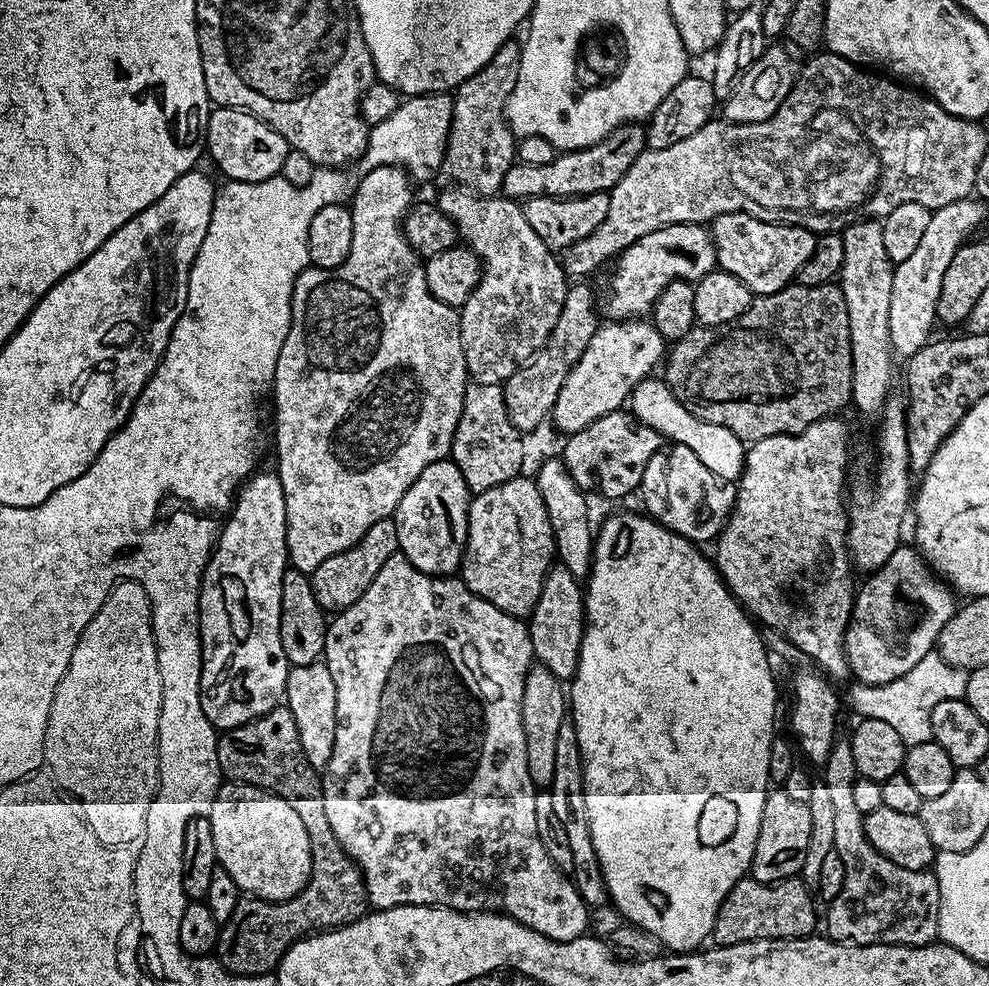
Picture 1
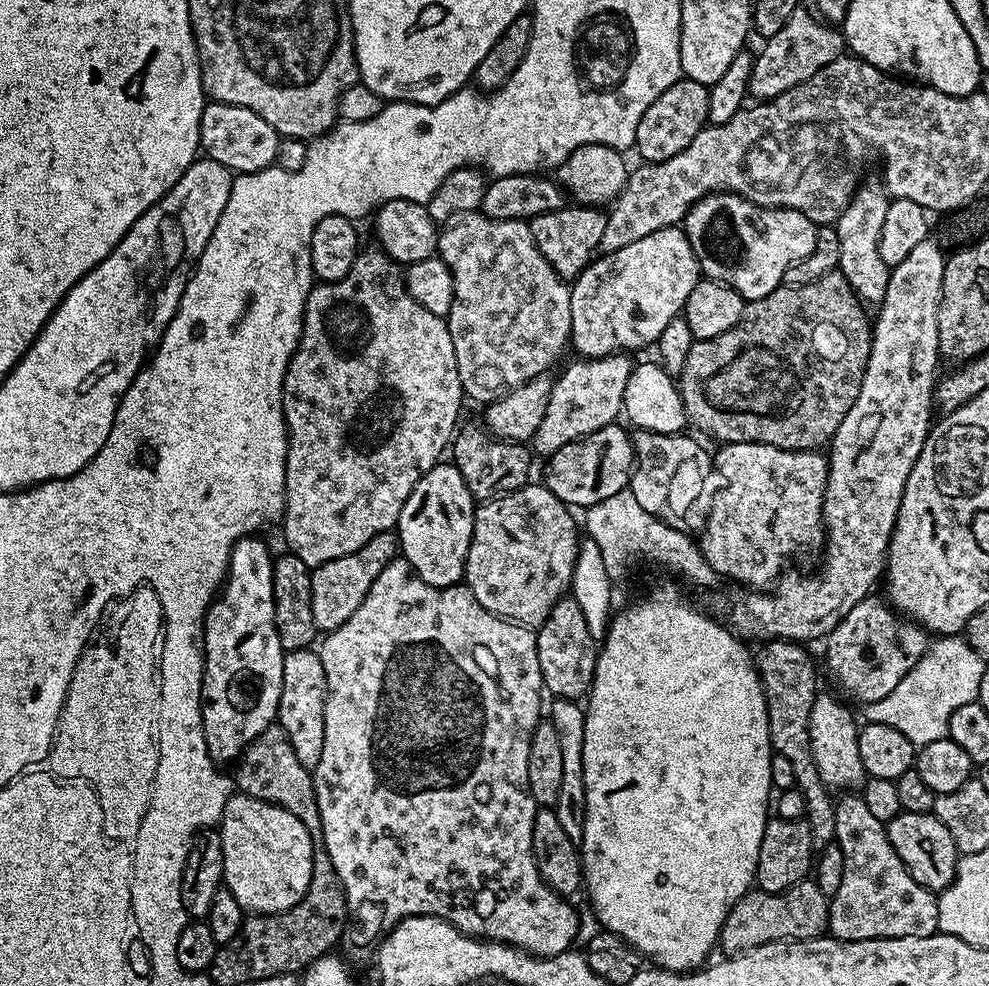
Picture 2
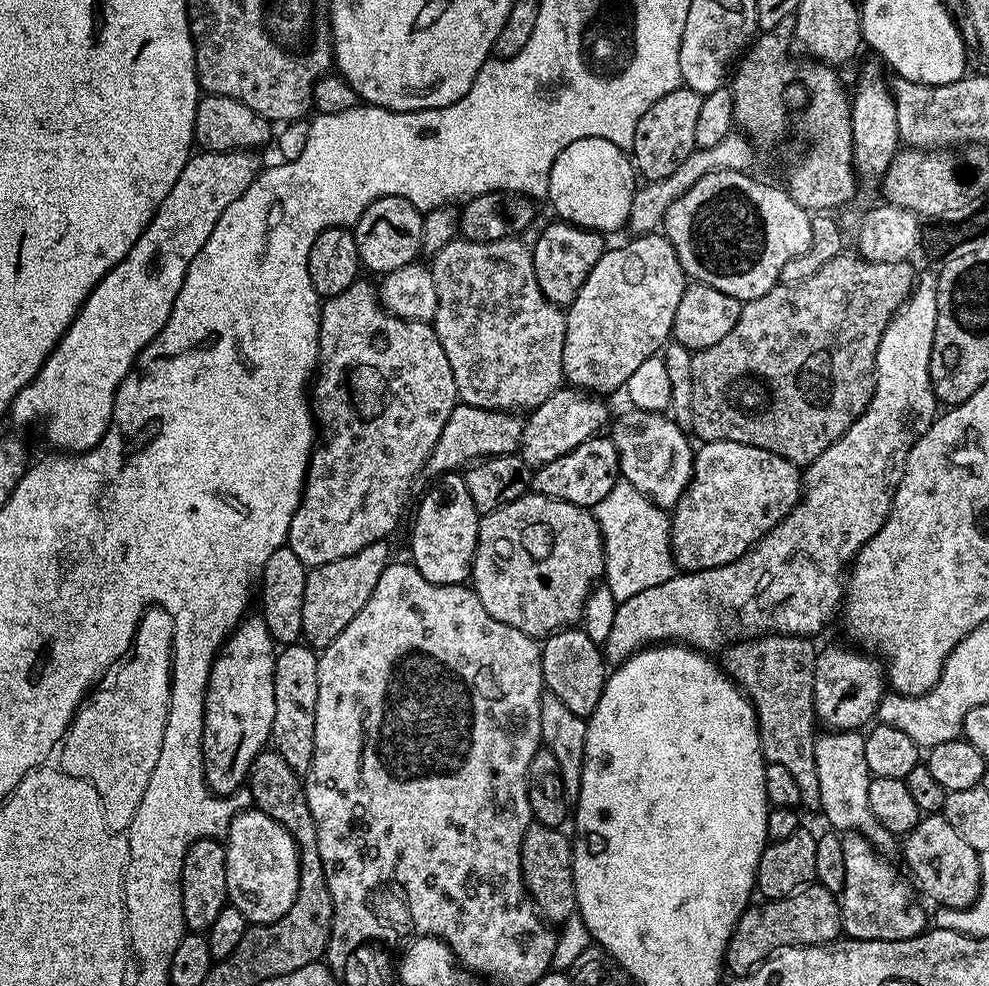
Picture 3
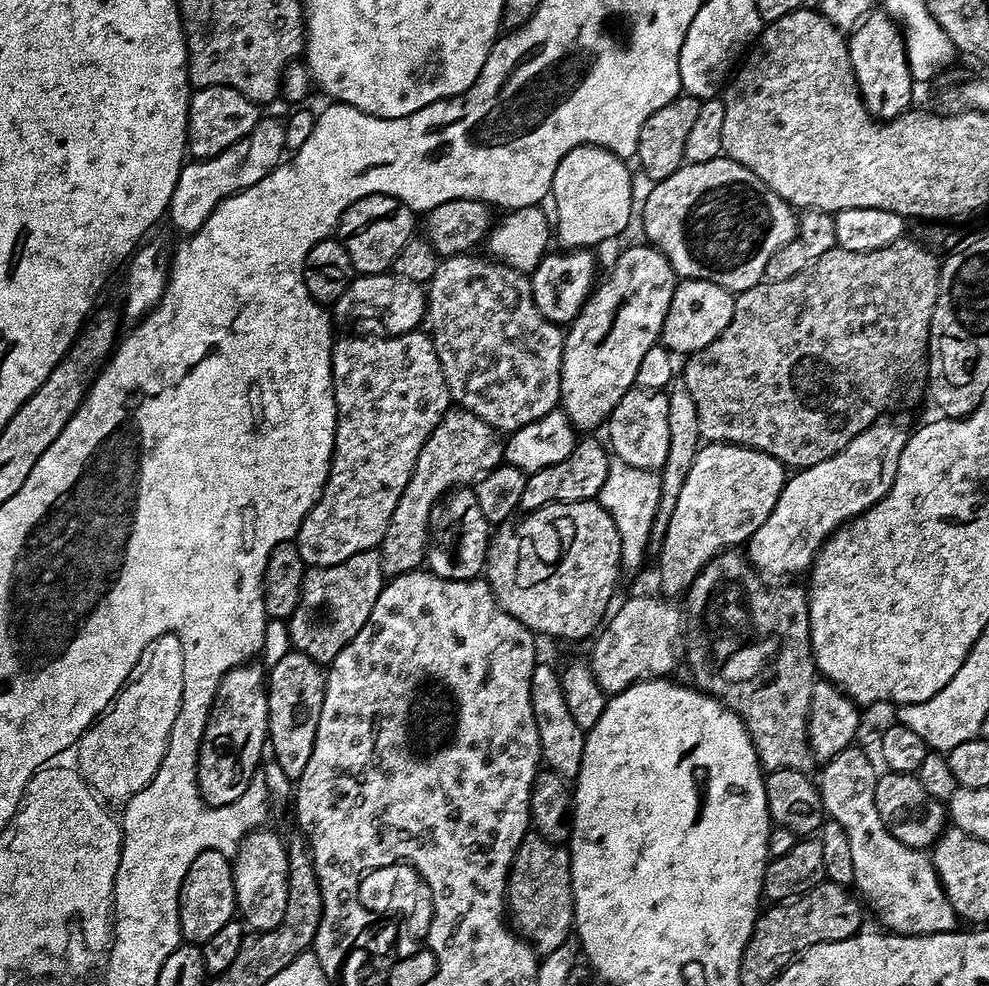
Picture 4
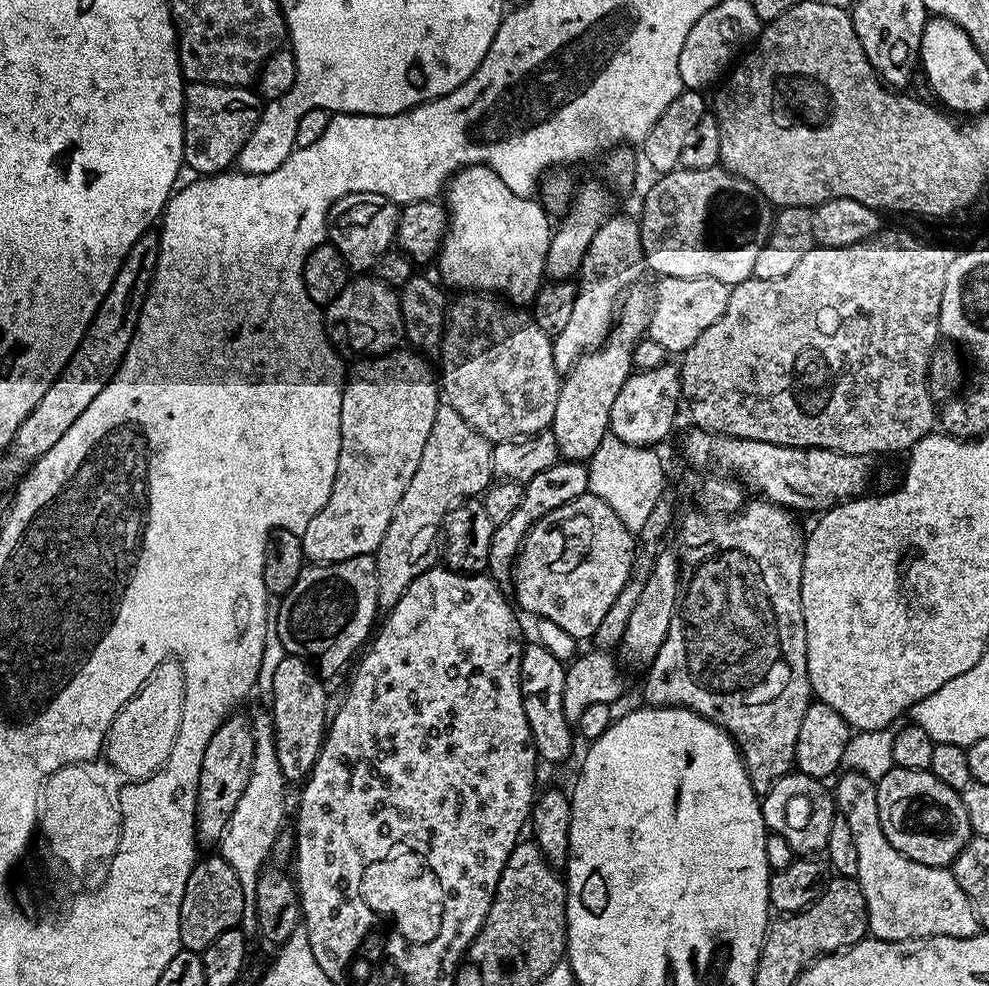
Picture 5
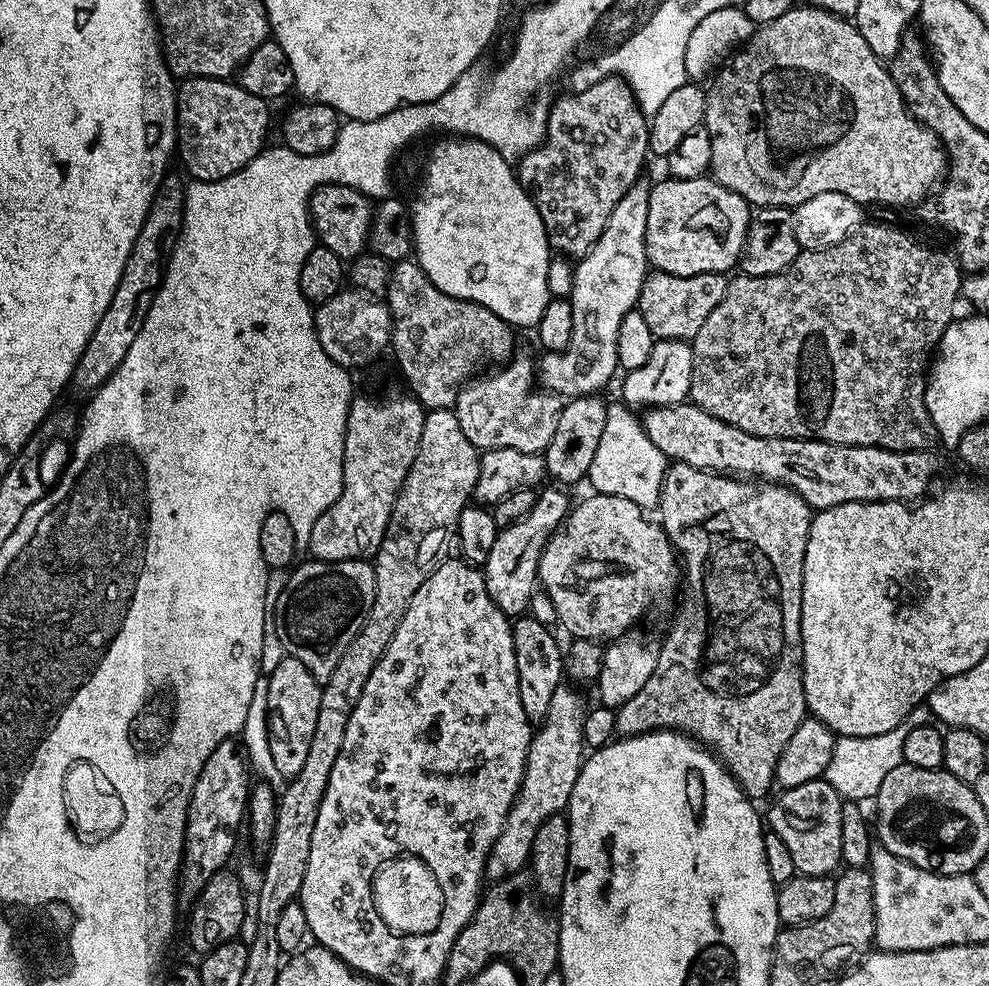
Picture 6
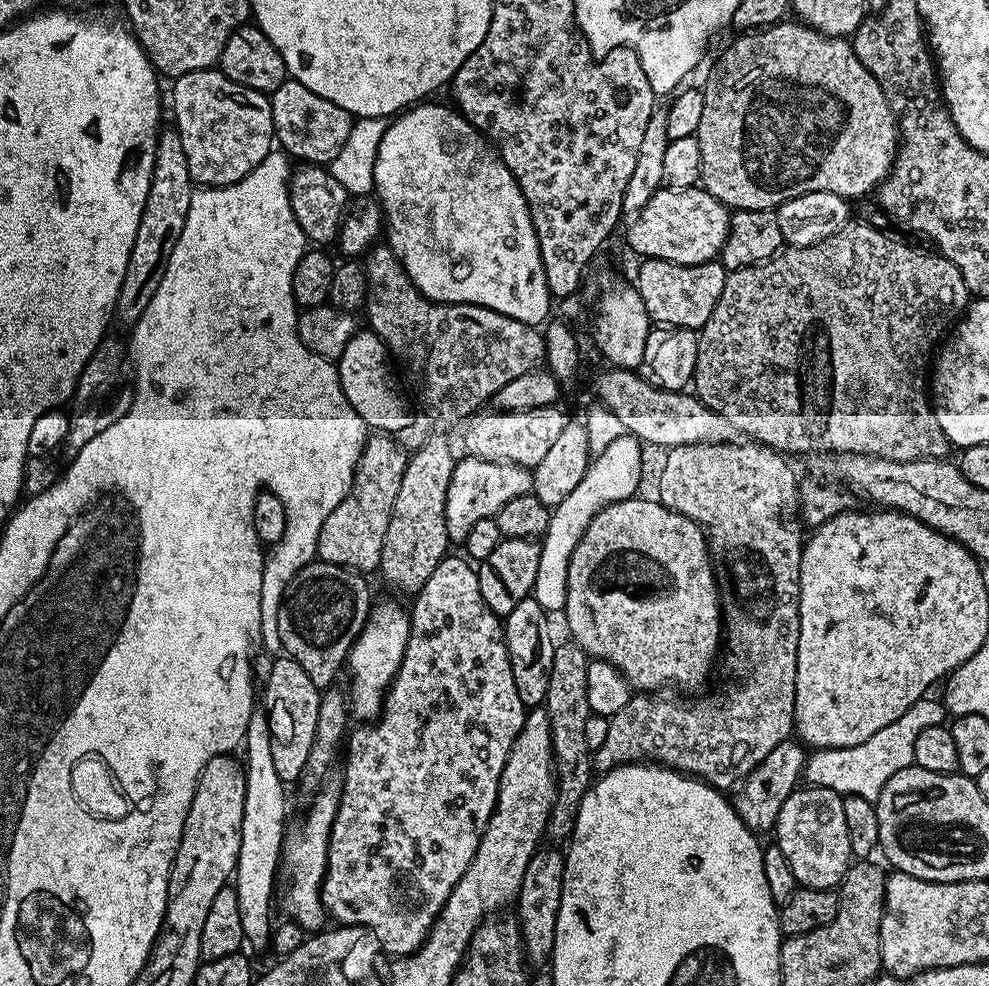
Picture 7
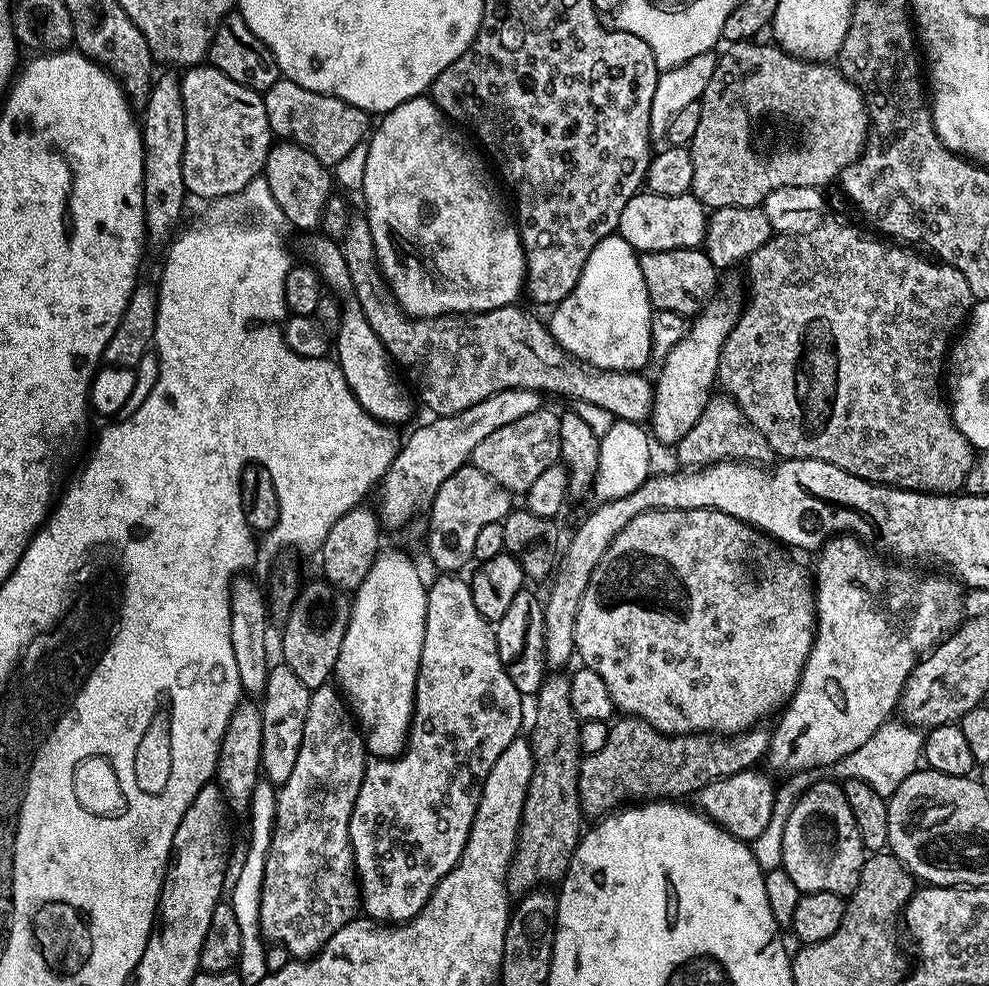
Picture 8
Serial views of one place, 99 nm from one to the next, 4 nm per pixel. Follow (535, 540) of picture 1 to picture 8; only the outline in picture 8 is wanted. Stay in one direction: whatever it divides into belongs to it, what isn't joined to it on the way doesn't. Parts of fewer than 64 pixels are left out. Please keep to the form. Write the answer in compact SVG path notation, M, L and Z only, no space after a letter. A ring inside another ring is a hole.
M656 508L653 512L638 514L630 522L626 522L626 526L610 542L610 546L602 554L598 564L594 566L594 572L590 574L590 580L582 594L582 602L578 606L578 614L574 622L574 642L576 643L579 659L584 659L581 660L583 667L594 670L594 674L598 674L602 678L602 682L606 682L606 690L610 690L613 709L630 716L637 716L638 719L645 720L650 726L654 726L665 734L688 736L692 732L707 732L721 736L735 736L738 732L746 732L750 728L757 727L761 722L764 722L764 719L771 712L773 714L779 713L787 705L788 701L792 699L792 696L796 693L798 682L802 678L802 670L808 661L812 642L816 639L816 590L813 577L809 573L807 576L794 561L788 560L787 554L789 555L777 541L765 536L763 532L753 528L752 525L744 524L738 518L734 518L730 514L722 514L713 508L703 508L702 510L662 510L661 508Z

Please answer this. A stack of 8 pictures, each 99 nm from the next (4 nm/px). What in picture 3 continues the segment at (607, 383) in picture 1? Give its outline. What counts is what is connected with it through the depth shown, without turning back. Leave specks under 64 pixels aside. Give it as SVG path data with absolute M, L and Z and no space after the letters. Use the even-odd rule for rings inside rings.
M561 386L557 392L550 394L550 398L546 398L546 402L542 402L542 406L527 413L518 455L535 470L546 466L546 462L554 462L554 458L562 458L562 454L570 454L574 446L597 435L603 429L600 427L609 423L608 408L600 400L603 399L599 395Z

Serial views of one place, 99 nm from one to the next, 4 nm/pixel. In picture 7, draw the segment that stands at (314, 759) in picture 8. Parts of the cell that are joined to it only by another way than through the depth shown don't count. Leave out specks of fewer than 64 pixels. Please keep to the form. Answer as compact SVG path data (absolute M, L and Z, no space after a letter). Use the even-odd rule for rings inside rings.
M324 786L311 797L312 805L304 816L297 832L289 831L284 841L282 864L288 868L288 889L284 892L284 908L291 919L305 930L320 930L325 927L326 913L320 897L324 875L328 869L328 843L334 826L336 811L340 805L340 788Z

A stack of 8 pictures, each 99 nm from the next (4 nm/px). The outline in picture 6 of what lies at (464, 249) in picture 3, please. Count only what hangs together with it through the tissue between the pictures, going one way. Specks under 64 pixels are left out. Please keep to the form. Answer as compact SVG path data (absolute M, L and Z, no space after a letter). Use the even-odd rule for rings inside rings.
M513 355L507 363L492 371L496 372L490 373L485 380L476 378L465 384L456 396L454 411L458 426L462 426L462 434L481 450L522 450L526 454L543 454L550 446L550 438L554 438L565 401L553 392L537 387L534 360L528 356Z

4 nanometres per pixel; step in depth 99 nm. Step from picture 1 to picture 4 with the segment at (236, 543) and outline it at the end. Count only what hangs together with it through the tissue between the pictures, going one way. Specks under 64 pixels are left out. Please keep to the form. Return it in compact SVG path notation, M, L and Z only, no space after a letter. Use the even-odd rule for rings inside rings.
M256 662L239 664L233 671L227 672L222 678L220 688L216 691L216 697L212 703L212 713L208 716L206 730L204 731L204 743L200 746L198 754L198 766L196 767L196 785L200 791L200 797L211 808L226 806L238 798L250 786L254 778L252 768L260 764L260 744L268 744L268 690L262 686L262 668Z

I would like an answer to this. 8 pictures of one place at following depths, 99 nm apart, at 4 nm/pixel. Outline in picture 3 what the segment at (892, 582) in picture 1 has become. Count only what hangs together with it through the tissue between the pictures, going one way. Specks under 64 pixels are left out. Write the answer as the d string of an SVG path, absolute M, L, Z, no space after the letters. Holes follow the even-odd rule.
M840 644L824 649L821 647L814 666L812 705L816 719L825 729L833 732L867 729L876 720L876 711L886 695L886 669L883 663L867 651L847 647L843 648Z

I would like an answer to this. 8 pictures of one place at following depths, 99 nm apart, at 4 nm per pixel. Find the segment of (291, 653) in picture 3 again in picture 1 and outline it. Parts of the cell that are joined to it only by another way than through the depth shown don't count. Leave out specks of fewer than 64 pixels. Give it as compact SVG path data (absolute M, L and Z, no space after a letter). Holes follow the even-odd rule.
M317 662L306 666L291 666L287 669L284 678L283 703L294 716L294 726L298 728L298 742L302 746L302 754L306 762L317 770L330 762L330 754L334 754L334 730L336 729L336 695L334 694L334 678L330 678L327 664Z

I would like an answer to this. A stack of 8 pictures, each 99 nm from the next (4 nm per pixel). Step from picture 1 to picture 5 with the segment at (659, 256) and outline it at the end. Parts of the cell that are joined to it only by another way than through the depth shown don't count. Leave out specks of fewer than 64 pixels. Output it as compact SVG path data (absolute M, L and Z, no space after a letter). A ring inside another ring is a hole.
M633 286L624 293L612 330L604 343L593 352L587 352L563 377L550 431L565 460L588 462L598 450L604 436L610 432L610 406L614 406L618 390L622 390L622 386L632 375L632 355L637 342L645 339L648 330L650 292L647 287L640 287Z

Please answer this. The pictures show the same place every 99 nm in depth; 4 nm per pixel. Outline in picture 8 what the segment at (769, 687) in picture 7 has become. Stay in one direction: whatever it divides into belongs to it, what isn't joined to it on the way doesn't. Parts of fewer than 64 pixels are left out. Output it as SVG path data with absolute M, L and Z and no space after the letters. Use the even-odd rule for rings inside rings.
M713 398L704 407L699 422L675 445L674 452L684 466L707 466L717 464L720 460L739 458L745 462L767 465L768 459L773 459L774 453L768 440L758 432L747 418L735 400L731 398ZM624 714L619 718L620 721L617 719L609 727L606 746L602 746L598 754L587 754L580 761L578 794L585 817L603 818L629 802L691 797L700 792L702 786L710 786L710 782L756 768L759 760L761 763L768 755L770 732L764 726L738 732L735 736L707 732L674 736L660 732L637 716Z

